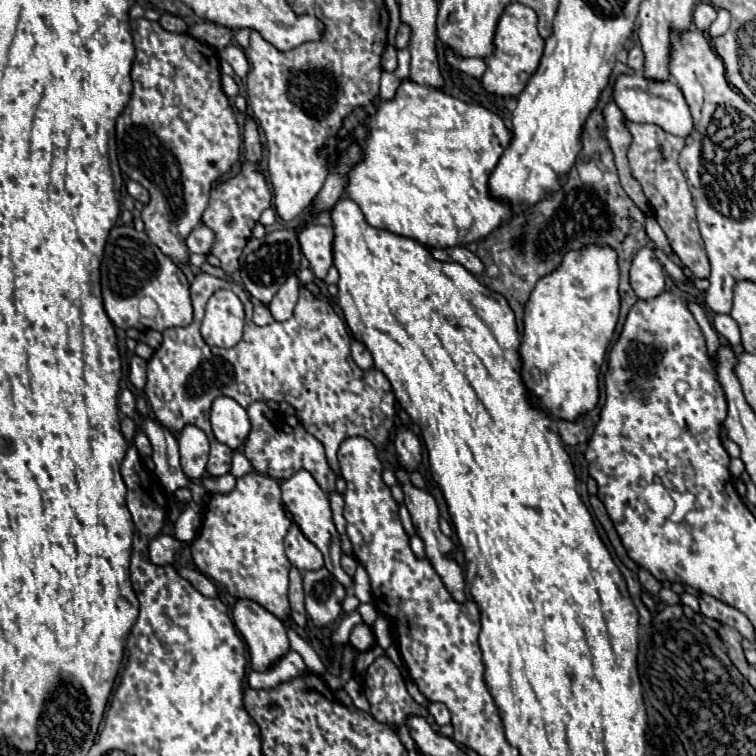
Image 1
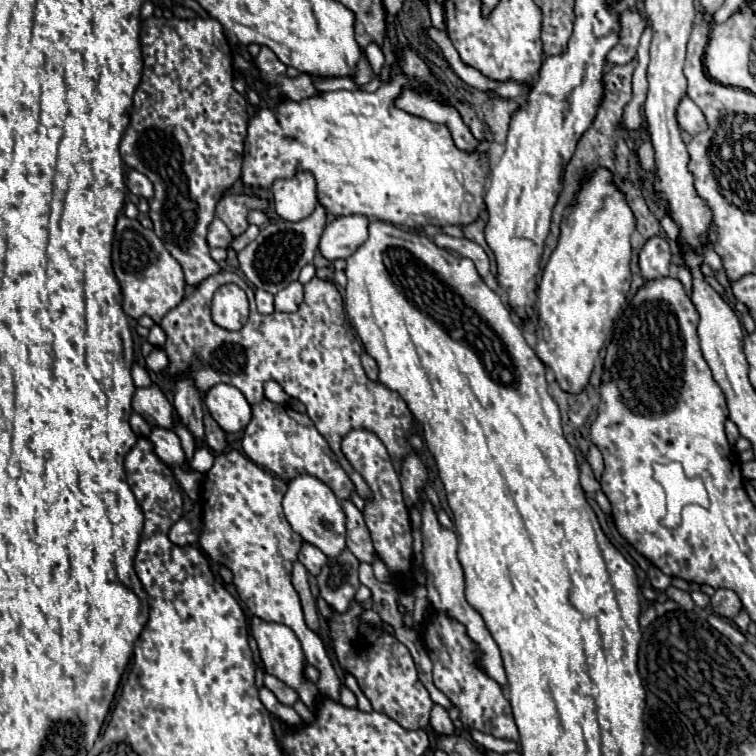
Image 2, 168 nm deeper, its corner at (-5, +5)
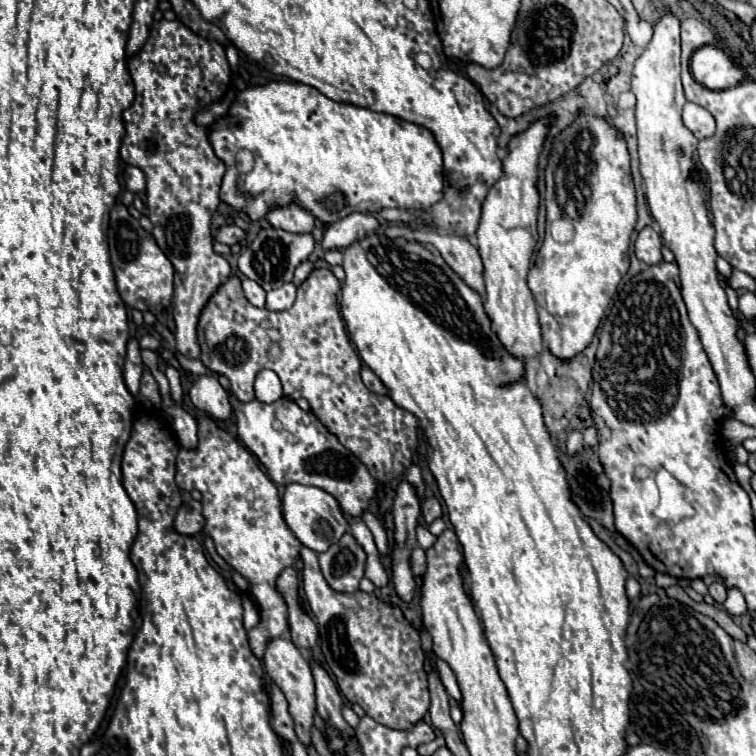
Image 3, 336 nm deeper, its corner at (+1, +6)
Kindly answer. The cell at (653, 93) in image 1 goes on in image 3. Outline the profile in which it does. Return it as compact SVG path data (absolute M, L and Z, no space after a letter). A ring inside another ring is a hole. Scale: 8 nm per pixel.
M686 103L684 105L684 113L682 113L682 121L684 125L696 135L696 139L704 139L710 137L716 131L716 121L714 117L700 105L696 103Z

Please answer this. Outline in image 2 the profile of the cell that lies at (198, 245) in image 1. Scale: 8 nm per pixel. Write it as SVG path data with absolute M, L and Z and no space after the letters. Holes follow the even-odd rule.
M214 218L214 222L210 224L210 232L208 232L210 248L228 248L232 244L232 240L234 240L234 236L226 228L226 224L220 218Z

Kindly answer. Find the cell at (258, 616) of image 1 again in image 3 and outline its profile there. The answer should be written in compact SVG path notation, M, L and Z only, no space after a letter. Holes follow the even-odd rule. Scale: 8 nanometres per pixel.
M276 637L268 643L266 653L264 653L264 671L270 675L270 679L282 689L282 693L288 699L290 705L290 715L294 719L296 725L296 735L304 745L310 745L310 727L312 727L312 717L316 711L316 703L314 703L314 679L310 673L310 665L304 659L302 651L290 641L290 639L282 639Z

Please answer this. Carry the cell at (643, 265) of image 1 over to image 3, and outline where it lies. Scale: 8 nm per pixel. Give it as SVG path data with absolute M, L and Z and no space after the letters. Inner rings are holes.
M644 227L638 233L634 247L636 247L636 257L646 265L656 265L662 261L662 253L660 253L662 237L652 227Z

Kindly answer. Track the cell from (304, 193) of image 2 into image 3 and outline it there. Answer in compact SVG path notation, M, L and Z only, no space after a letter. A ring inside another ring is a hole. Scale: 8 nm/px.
M296 201L288 203L286 207L274 207L266 219L272 227L280 227L290 233L308 233L314 229L314 215Z

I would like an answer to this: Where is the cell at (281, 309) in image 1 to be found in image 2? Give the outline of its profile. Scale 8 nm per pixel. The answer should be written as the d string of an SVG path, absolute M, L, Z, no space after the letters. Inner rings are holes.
M292 282L290 286L286 286L284 290L280 290L274 296L274 308L278 312L296 312L300 302L302 302L302 284L300 282Z

